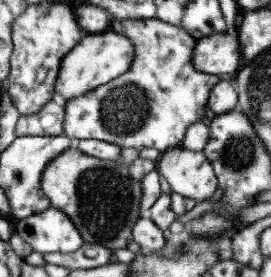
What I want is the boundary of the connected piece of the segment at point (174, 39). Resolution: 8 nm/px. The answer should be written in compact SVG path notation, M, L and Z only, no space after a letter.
M111 17L109 30L132 41L132 63L124 74L64 104L61 136L77 141L110 142L120 148L156 148L161 153L180 146L187 127L201 120L210 90L219 81L218 76L203 74L192 67L192 47L196 39L188 36L186 30L154 18L118 20Z

